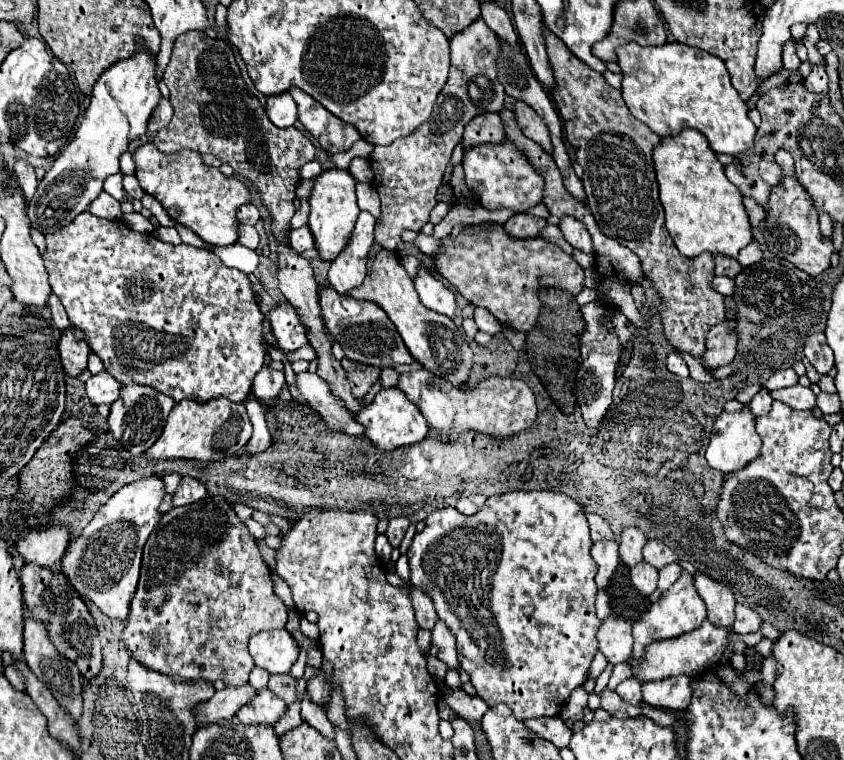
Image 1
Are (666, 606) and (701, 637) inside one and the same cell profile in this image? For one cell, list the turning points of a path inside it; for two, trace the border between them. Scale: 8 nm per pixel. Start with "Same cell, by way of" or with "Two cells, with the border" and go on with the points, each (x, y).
Two cells, with the border (631, 659), (641, 658), (644, 650), (653, 641), (680, 637), (683, 633), (697, 629), (707, 620)

